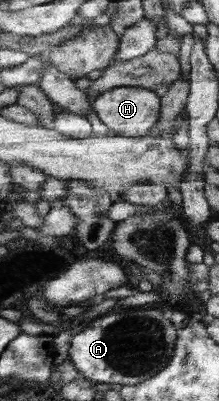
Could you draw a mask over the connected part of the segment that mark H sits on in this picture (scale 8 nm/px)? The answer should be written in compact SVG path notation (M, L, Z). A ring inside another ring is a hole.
M121 86L100 94L93 101L98 118L115 134L139 137L153 133L162 118L162 96L148 88Z

